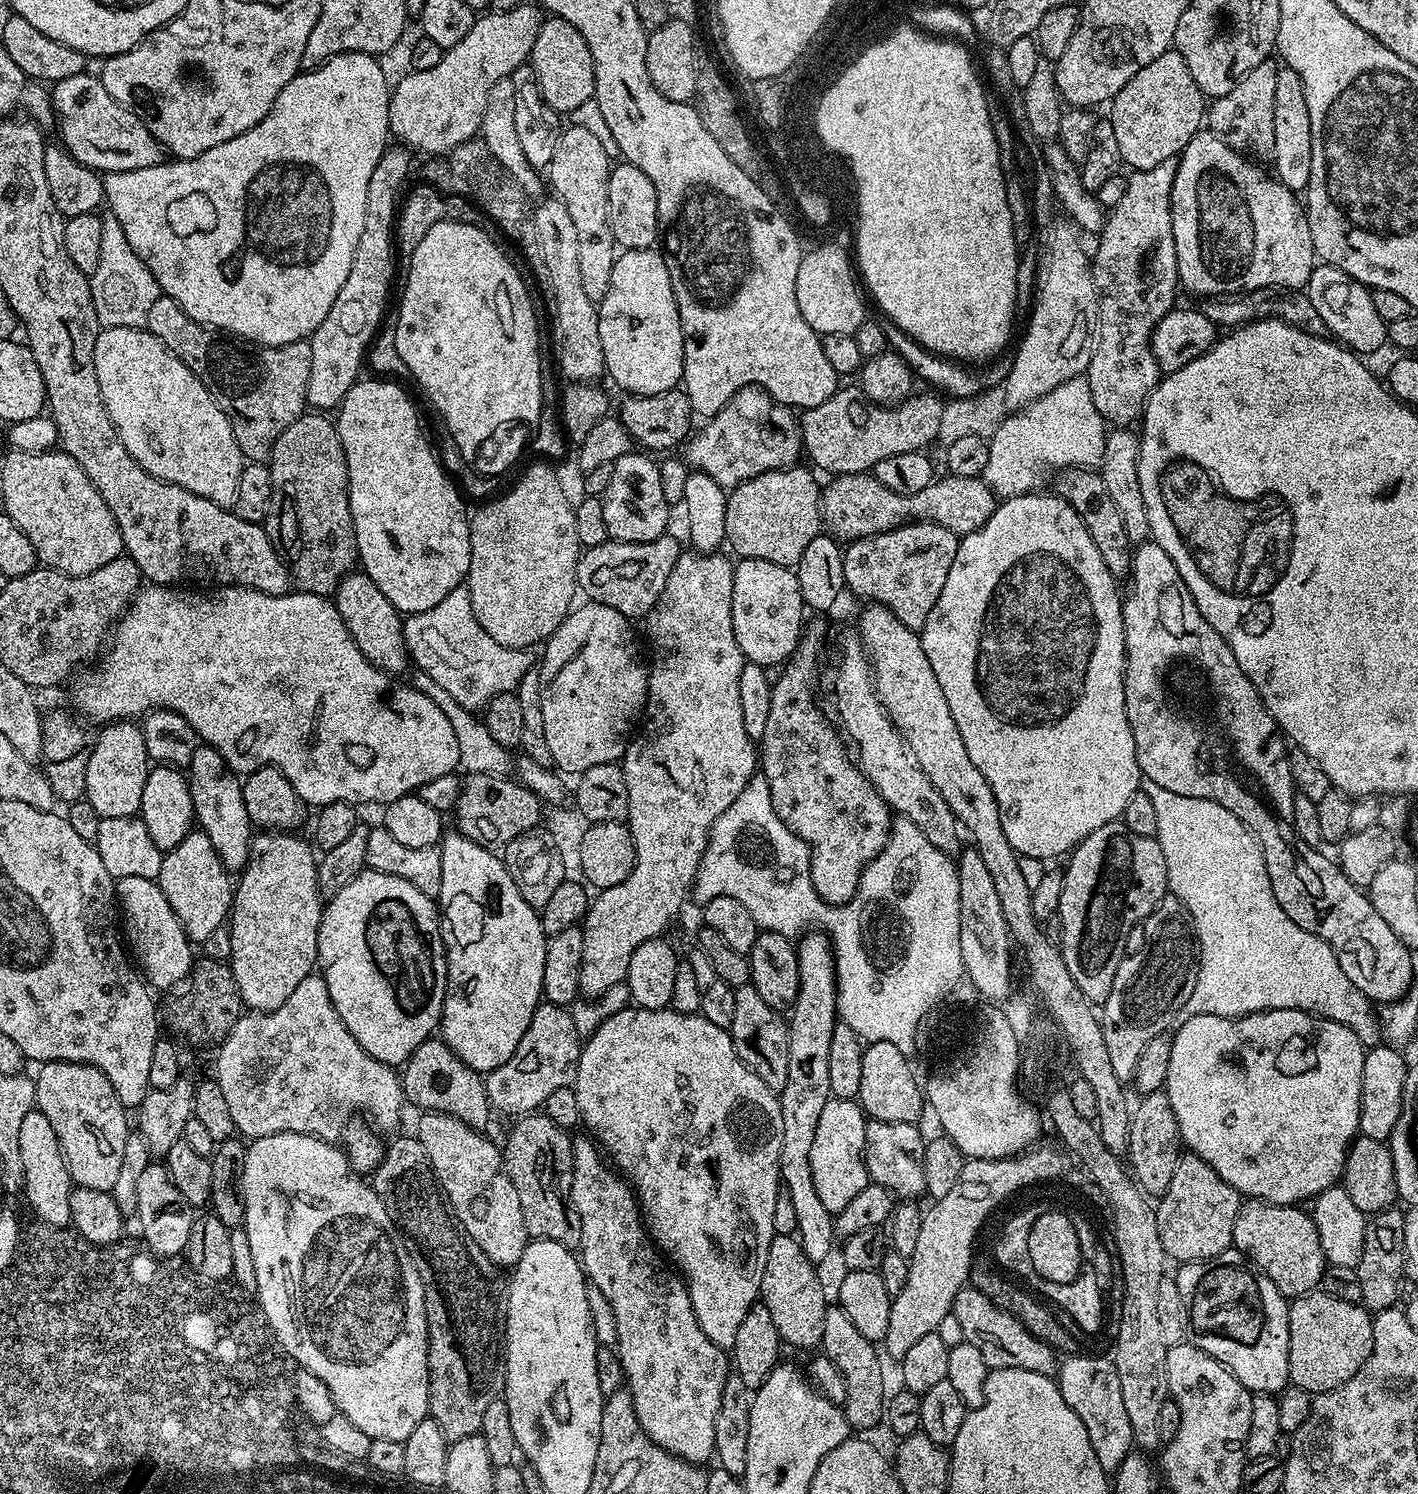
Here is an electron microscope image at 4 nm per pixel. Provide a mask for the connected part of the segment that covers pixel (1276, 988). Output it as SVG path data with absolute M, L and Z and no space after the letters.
M1149 780L1143 781L1142 791L1150 794L1150 802L1154 802L1154 815L1158 818L1158 830L1154 838L1162 846L1162 854L1166 858L1169 893L1177 900L1181 900L1186 906L1186 910L1192 915L1192 927L1200 953L1200 969L1198 978L1194 982L1194 994L1190 994L1186 1006L1182 1006L1182 1010L1178 1010L1176 1020L1183 1022L1192 1016L1230 1016L1235 1018L1248 1016L1252 1012L1269 1012L1270 1010L1289 1008L1290 1010L1310 1012L1313 1016L1320 1016L1323 1020L1333 1020L1354 1030L1354 1034L1358 1034L1358 1038L1364 1043L1365 1049L1375 1048L1377 1044L1381 1043L1381 1021L1378 1019L1378 1012L1373 1001L1369 1000L1366 994L1362 994L1362 990L1358 990L1358 986L1354 986L1354 982L1350 982L1350 978L1346 978L1346 970L1342 970L1342 966L1338 966L1338 958L1332 947L1322 938L1302 930L1302 926L1295 924L1286 914L1286 910L1282 910L1282 906L1278 906L1278 898L1274 898L1274 890L1270 886L1270 874L1266 874L1264 852L1260 848L1260 843L1256 841L1256 837L1252 835L1252 831L1237 816L1230 814L1230 810L1226 810L1226 806L1218 806L1218 802L1210 802L1206 798L1186 798L1182 794L1173 794L1170 790L1162 790L1158 786L1158 782Z

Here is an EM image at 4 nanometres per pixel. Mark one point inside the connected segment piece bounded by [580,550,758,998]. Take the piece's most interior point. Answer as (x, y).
(695, 757)

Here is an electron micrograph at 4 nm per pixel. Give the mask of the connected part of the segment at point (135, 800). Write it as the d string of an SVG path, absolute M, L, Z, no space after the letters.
M114 720L99 729L92 745L90 762L86 762L86 790L85 797L98 810L102 818L126 818L136 816L142 806L142 790L146 787L146 778L150 771L150 761L146 750L144 729L132 720Z

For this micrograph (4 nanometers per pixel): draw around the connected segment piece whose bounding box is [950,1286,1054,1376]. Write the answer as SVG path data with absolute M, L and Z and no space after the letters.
M971 1286L958 1290L952 1303L951 1316L958 1318L962 1325L964 1343L974 1346L986 1358L986 1366L990 1370L997 1368L1021 1368L1037 1372L1043 1376L1052 1376L1054 1372L1054 1349L1038 1337L1032 1336L1022 1322L1018 1322L1009 1312L1003 1312L997 1304L992 1304L986 1294L982 1294Z

